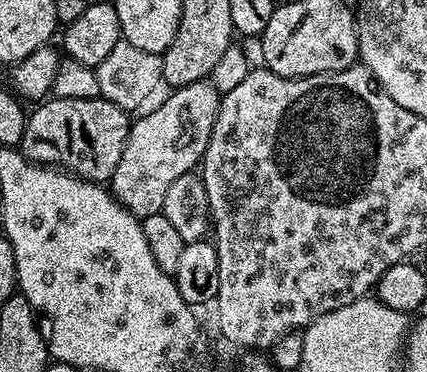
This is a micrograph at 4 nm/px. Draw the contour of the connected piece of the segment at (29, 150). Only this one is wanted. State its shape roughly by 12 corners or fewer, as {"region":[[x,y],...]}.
{"region":[[103,98],[38,102],[19,150],[108,184],[131,115]]}

